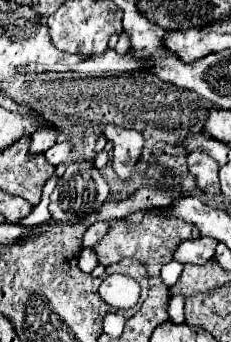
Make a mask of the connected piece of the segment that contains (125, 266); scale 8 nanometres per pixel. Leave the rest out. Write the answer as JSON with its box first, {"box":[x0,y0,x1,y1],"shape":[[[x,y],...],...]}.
{"box":[104,259,147,299],"shape":[[[123,259],[121,263],[108,266],[104,274],[108,276],[111,273],[125,273],[133,277],[141,285],[141,299],[147,299],[147,271],[137,259]]]}

